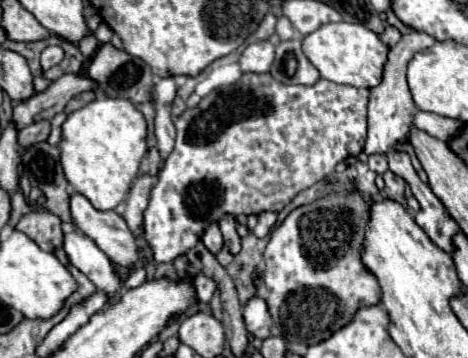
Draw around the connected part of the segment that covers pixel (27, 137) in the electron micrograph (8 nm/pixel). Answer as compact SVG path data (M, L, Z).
M44 119L44 121L36 121L32 125L28 125L26 129L22 129L18 133L18 143L26 149L30 147L32 143L38 143L38 141L46 141L50 135L50 121Z

